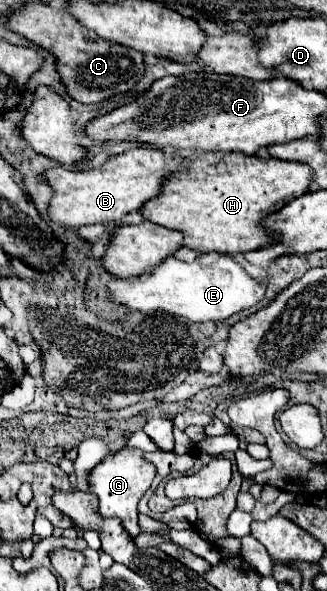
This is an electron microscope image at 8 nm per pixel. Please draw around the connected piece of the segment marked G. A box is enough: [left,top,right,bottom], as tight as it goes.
[90,448,156,538]

